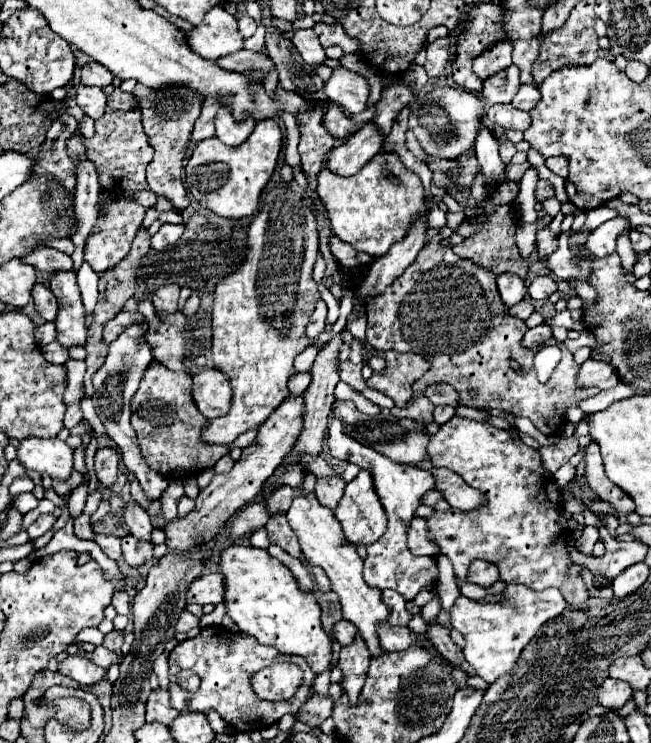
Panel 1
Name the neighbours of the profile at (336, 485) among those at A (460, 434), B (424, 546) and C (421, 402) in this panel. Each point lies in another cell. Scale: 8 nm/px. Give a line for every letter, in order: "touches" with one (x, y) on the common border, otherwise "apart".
A: apart
B: apart
C: apart

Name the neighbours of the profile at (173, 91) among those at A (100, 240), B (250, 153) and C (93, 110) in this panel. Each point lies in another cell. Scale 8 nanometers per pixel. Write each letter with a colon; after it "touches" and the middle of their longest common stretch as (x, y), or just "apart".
A: touches (145, 137)
B: touches (183, 182)
C: apart

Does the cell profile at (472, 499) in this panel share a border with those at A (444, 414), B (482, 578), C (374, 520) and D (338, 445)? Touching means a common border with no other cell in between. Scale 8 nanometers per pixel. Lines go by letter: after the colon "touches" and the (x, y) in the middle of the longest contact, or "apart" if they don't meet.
A: apart
B: apart
C: apart
D: touches (433, 478)

